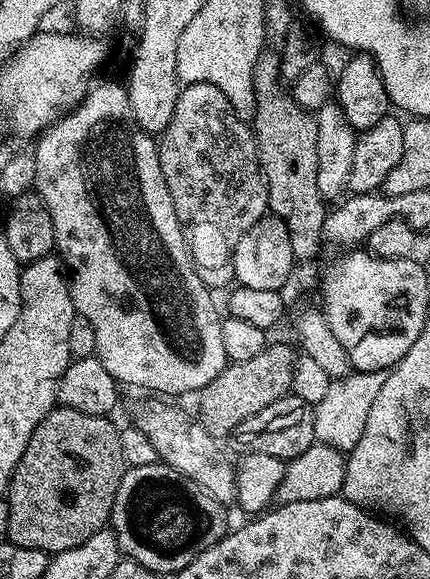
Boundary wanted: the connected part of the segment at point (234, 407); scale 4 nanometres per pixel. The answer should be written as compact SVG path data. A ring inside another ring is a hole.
M274 341L253 360L231 362L224 367L222 373L198 393L198 418L206 431L219 439L226 439L226 436L229 438L246 417L252 417L254 413L289 394L296 360L293 351L290 346Z

